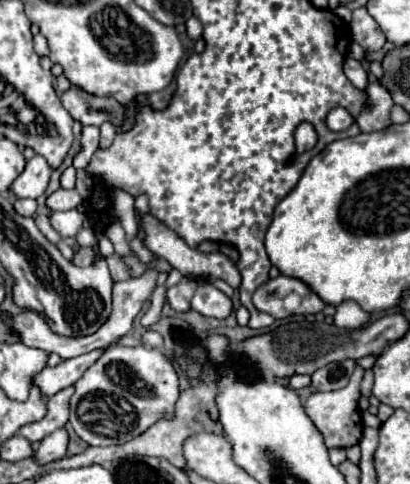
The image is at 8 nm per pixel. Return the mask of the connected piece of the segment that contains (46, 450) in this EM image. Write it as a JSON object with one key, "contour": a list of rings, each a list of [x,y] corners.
{"contour":[[[57,429],[55,433],[47,435],[39,443],[39,449],[35,451],[35,461],[39,465],[47,465],[47,463],[63,459],[65,451],[67,451],[67,439],[69,439],[69,435],[65,429]]]}

